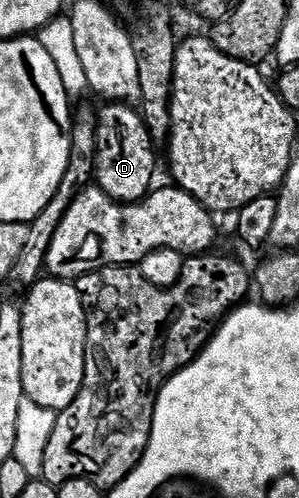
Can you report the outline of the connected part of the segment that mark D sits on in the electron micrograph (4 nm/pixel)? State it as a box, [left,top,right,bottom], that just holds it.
[94,103,155,203]

